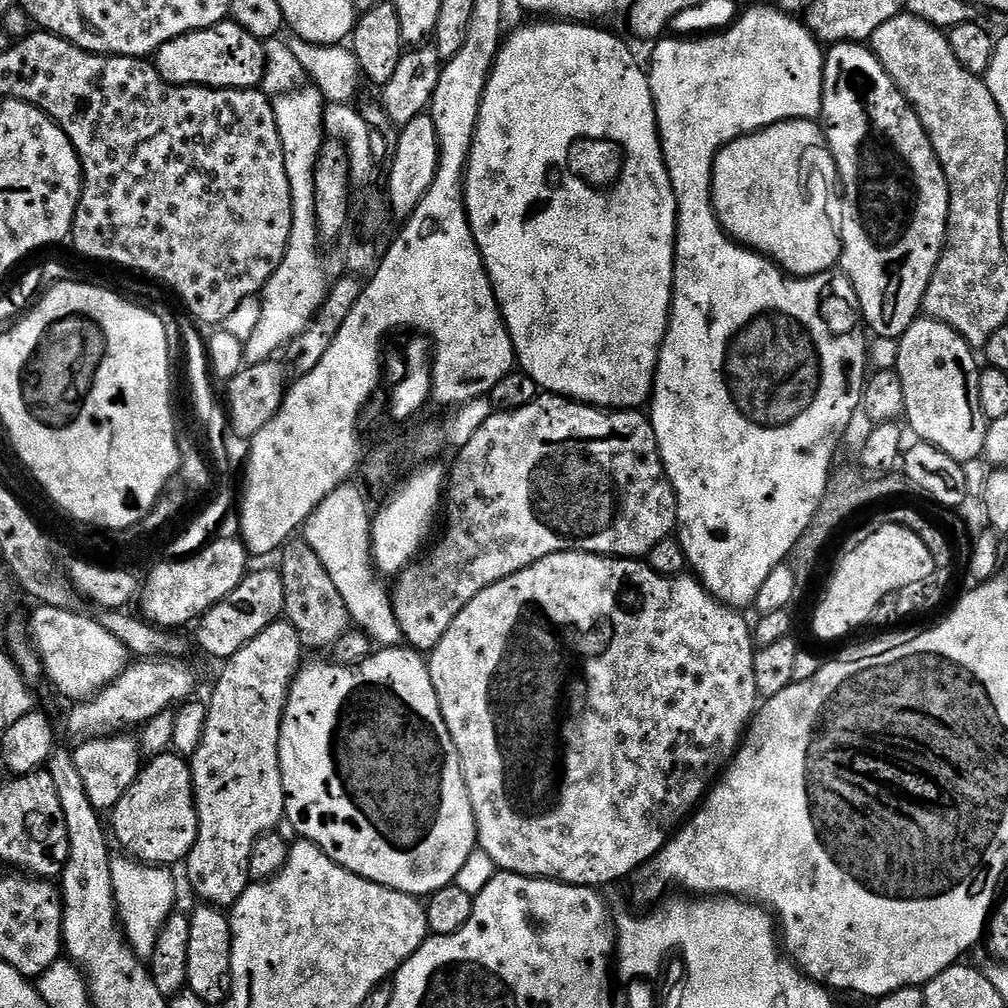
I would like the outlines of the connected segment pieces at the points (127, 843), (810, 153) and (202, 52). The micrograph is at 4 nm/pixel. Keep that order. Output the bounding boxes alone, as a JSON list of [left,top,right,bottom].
[[111,750,200,866],[712,120,846,278],[154,22,266,89]]

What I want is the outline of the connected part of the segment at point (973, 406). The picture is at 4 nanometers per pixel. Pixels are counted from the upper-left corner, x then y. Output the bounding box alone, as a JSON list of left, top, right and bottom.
[894,318,990,466]

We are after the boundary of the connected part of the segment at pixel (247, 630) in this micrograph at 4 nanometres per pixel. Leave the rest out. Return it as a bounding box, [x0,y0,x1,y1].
[196,569,284,660]

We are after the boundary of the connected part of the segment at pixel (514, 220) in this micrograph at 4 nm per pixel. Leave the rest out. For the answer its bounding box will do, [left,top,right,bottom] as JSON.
[464,22,676,410]

